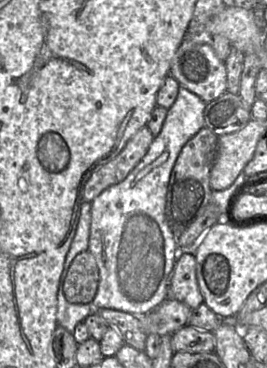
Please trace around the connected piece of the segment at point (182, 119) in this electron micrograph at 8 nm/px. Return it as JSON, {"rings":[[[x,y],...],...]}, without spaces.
{"rings":[[[180,85],[174,104],[168,109],[161,132],[152,141],[146,155],[122,182],[106,188],[91,202],[88,251],[94,255],[98,265],[98,290],[90,304],[72,304],[65,298],[67,316],[58,318],[56,311],[56,325],[60,325],[73,333],[78,323],[83,322],[94,309],[101,308],[143,316],[170,297],[169,281],[180,249],[176,242],[177,237],[168,225],[165,214],[168,184],[182,148],[200,129],[205,127],[204,110],[206,104],[197,94]]]}

